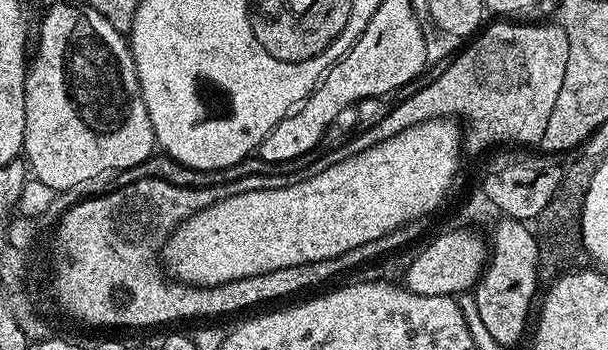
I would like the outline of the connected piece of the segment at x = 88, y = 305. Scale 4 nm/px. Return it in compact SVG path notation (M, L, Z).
M493 21L493 24L490 22L488 26L484 28L474 38L472 41L466 42L465 47L433 80L430 81L426 87L421 87L418 91L410 90L402 103L397 103L389 112L383 116L378 123L373 123L369 128L363 130L359 135L355 136L353 139L345 142L343 145L319 156L317 159L309 162L307 165L303 166L297 171L289 171L293 169L287 169L285 173L279 173L277 175L261 175L259 173L251 173L249 175L243 175L231 182L229 182L226 187L180 187L177 183L168 183L165 179L133 179L130 183L125 183L122 185L118 191L109 191L106 195L97 195L94 199L85 199L82 203L77 203L74 207L69 207L65 211L65 216L57 223L57 236L53 239L53 295L57 298L57 307L65 315L70 315L73 319L78 319L81 323L90 323L93 327L157 327L160 323L177 323L180 319L197 319L200 315L233 315L236 311L245 311L248 307L257 307L260 303L269 303L265 305L273 305L276 299L285 299L288 295L293 295L296 291L301 291L304 287L313 287L316 283L325 283L328 281L332 275L337 275L340 271L349 271L354 267L354 269L360 268L369 262L378 260L383 256L391 253L402 250L407 246L411 245L412 239L419 238L425 231L428 222L422 219L413 219L409 223L405 223L401 227L397 227L395 230L385 234L383 237L375 238L367 245L359 245L355 249L351 249L347 253L343 253L339 257L334 259L328 259L327 261L315 261L314 263L308 263L307 265L295 265L294 267L288 267L287 269L275 269L271 273L259 273L255 277L247 277L246 279L240 279L239 281L231 281L230 283L224 283L223 285L215 285L214 287L190 287L187 283L179 283L174 281L160 266L159 256L161 253L162 247L165 246L167 240L169 240L170 235L177 226L184 221L184 219L190 215L193 215L197 211L202 211L204 207L209 207L213 203L218 203L220 199L226 199L231 197L235 193L247 193L248 191L258 191L259 189L279 189L286 188L290 185L297 185L300 181L309 181L314 178L316 175L323 173L324 170L329 169L331 165L337 165L340 161L345 161L348 157L353 157L356 153L361 153L364 149L369 149L373 145L379 145L379 141L387 141L387 137L395 137L399 133L403 133L405 129L411 129L411 125L421 124L423 121L428 119L444 119L446 117L458 117L457 115L463 117L469 127L466 125L467 130L462 136L462 152L469 158L477 157L483 154L487 149L491 148L493 145L532 145L536 146L541 137L543 137L543 132L547 128L547 123L549 121L549 116L553 110L553 106L557 100L557 96L561 91L561 86L563 84L563 79L565 78L565 70L567 68L567 61L569 59L569 41L567 41L567 35L565 35L564 29L558 23L540 22L540 23L528 23L528 22L517 22L517 21Z

